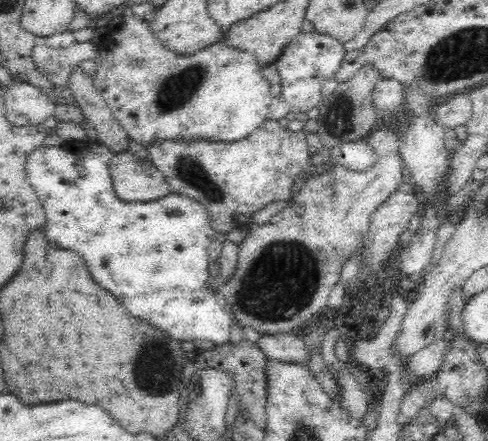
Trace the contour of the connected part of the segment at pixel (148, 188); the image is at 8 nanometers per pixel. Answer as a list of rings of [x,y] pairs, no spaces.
[[[130,150],[114,153],[109,167],[114,192],[124,202],[151,202],[171,193],[154,163],[136,158]]]

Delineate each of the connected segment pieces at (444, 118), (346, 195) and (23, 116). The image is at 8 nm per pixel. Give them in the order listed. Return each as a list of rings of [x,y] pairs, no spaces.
[[[466,94],[455,95],[448,100],[434,104],[432,116],[442,129],[455,129],[456,126],[465,125],[472,117],[472,101]]]
[[[385,116],[382,117],[378,123],[374,126],[375,130],[367,136],[366,142],[367,146],[376,153],[376,164],[372,164],[368,170],[364,172],[358,172],[354,170],[348,170],[343,166],[340,167],[336,162],[332,164],[332,170],[324,172],[321,174],[316,174],[312,177],[309,177],[305,184],[301,186],[300,190],[293,196],[289,201],[288,206],[282,210],[279,214],[276,214],[270,221],[265,222],[264,224],[249,224],[246,227],[246,236],[245,239],[239,245],[238,252],[238,262],[237,269],[233,274],[233,277],[230,280],[227,280],[224,284],[217,285],[216,288],[220,292],[221,301],[229,309],[230,314],[233,317],[234,322],[238,323],[243,328],[252,328],[257,334],[265,334],[266,336],[272,336],[274,334],[280,334],[280,332],[294,332],[294,330],[301,328],[306,322],[315,323],[319,319],[326,318],[328,314],[328,307],[326,302],[328,299],[328,294],[335,284],[340,282],[340,272],[342,272],[342,266],[344,262],[348,260],[352,252],[356,252],[358,248],[362,247],[364,238],[368,232],[370,220],[372,214],[376,213],[376,210],[379,210],[379,207],[385,202],[385,200],[393,193],[396,192],[400,184],[407,181],[406,169],[403,166],[401,156],[399,155],[399,136],[398,129],[396,129],[395,124],[396,116]]]
[[[17,81],[6,87],[5,92],[6,120],[12,126],[29,129],[56,114],[56,104],[32,84]]]

